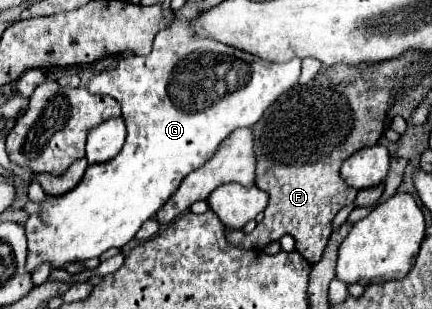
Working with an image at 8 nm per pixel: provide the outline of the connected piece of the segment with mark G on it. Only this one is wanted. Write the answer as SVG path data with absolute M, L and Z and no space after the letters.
M174 21L156 35L150 55L130 55L120 59L114 69L96 73L86 83L86 89L94 95L110 95L120 103L128 127L124 147L114 159L88 165L84 177L72 191L26 205L30 215L24 225L28 237L26 271L32 275L44 263L50 263L52 269L64 269L68 263L100 257L110 247L124 247L140 225L154 217L170 199L182 179L206 163L232 131L252 127L278 95L298 83L300 63L298 57L286 63L270 63L214 39L196 39L188 21Z

